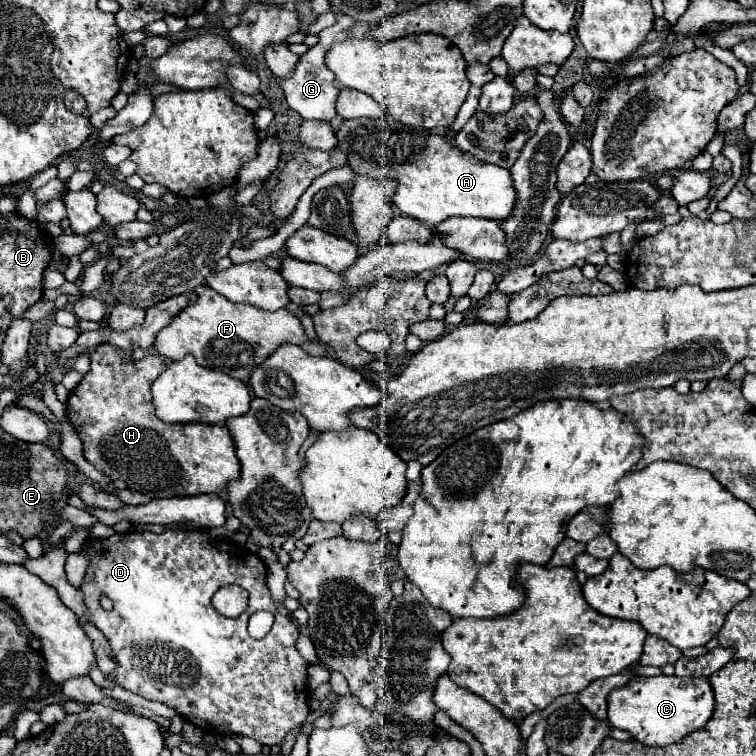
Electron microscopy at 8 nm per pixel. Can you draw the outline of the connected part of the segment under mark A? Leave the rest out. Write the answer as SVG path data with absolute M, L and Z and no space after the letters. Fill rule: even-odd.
M384 115L378 119L344 119L336 127L338 149L346 153L346 163L356 175L396 181L392 205L404 215L434 227L448 217L506 219L516 201L508 169L478 161L460 151L442 135L432 135L422 127L402 125Z

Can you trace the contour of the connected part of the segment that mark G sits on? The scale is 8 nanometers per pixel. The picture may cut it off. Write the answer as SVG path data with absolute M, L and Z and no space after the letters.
M332 25L328 29L324 29L318 37L318 45L310 47L306 55L300 57L292 77L288 77L282 85L284 95L286 95L286 103L290 105L292 111L296 111L302 119L314 119L314 121L326 121L326 123L334 123L338 121L338 113L334 109L336 105L336 95L338 95L338 87L334 83L334 73L324 65L324 55L328 51L328 47L334 43L334 35L338 33L338 29Z

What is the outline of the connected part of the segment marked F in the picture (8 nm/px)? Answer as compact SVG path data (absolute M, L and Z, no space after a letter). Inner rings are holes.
M200 287L196 293L196 305L182 309L154 339L154 349L166 359L178 361L188 353L196 357L198 365L248 383L256 363L260 365L282 343L300 345L312 355L330 355L330 347L318 341L308 341L298 317L294 317L288 309L266 311L244 303L230 303L208 287Z

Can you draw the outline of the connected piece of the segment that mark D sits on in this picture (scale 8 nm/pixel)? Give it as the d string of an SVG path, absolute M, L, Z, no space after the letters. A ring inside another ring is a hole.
M166 525L160 535L128 531L114 533L108 539L88 537L80 547L80 555L90 559L82 583L86 611L92 625L108 637L116 661L114 673L104 675L108 681L144 699L160 701L176 709L206 735L246 735L268 747L282 745L284 735L308 717L308 661L296 651L300 631L274 607L264 575L266 565L256 553L238 547L230 539L212 539L206 531L198 531L194 525ZM222 585L242 585L242 589L248 591L248 609L236 619L228 619L212 607L212 595ZM102 595L112 601L114 607L110 611L102 609ZM254 611L270 611L274 615L274 625L262 639L252 639L246 631Z

